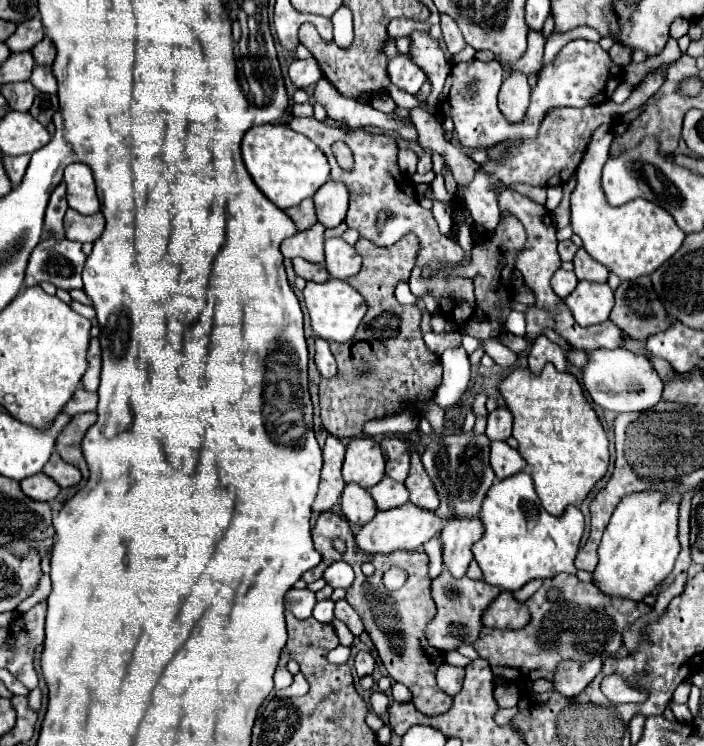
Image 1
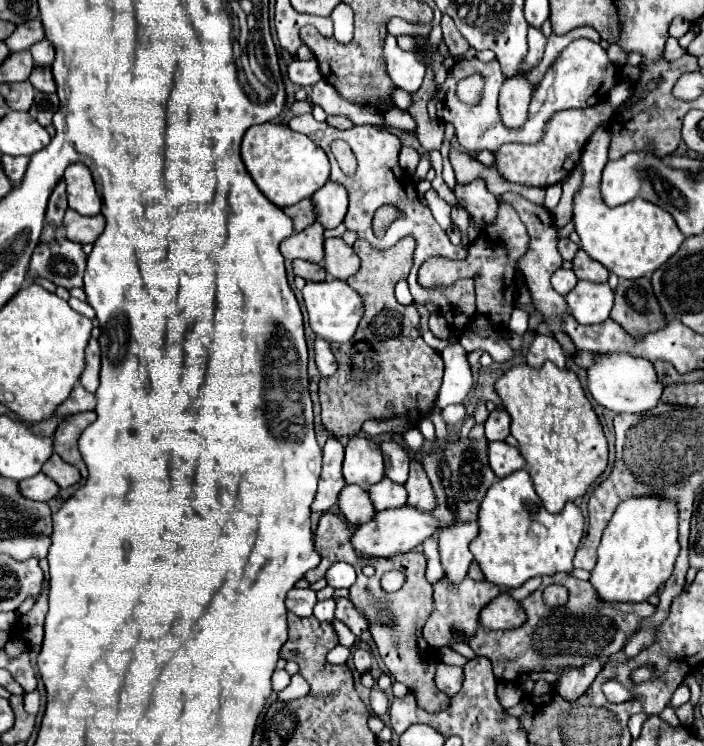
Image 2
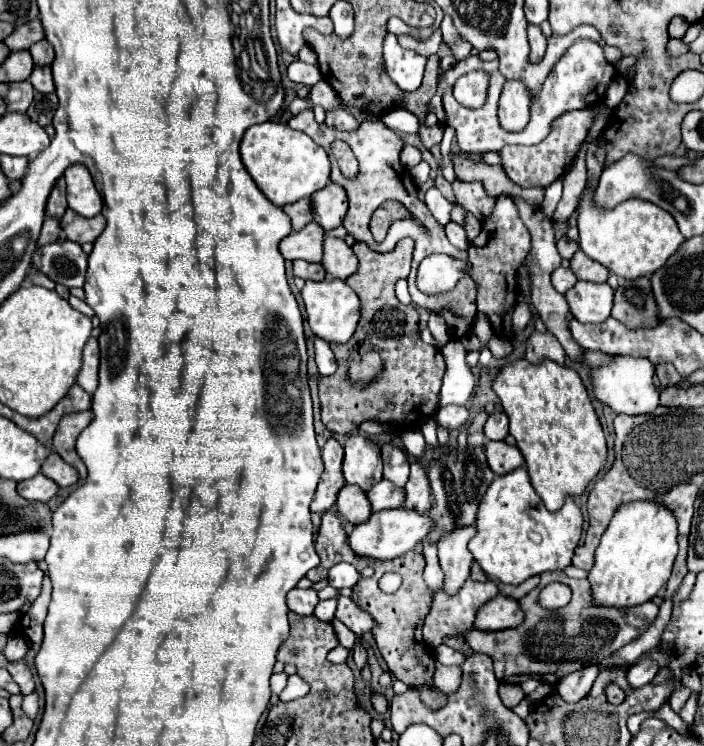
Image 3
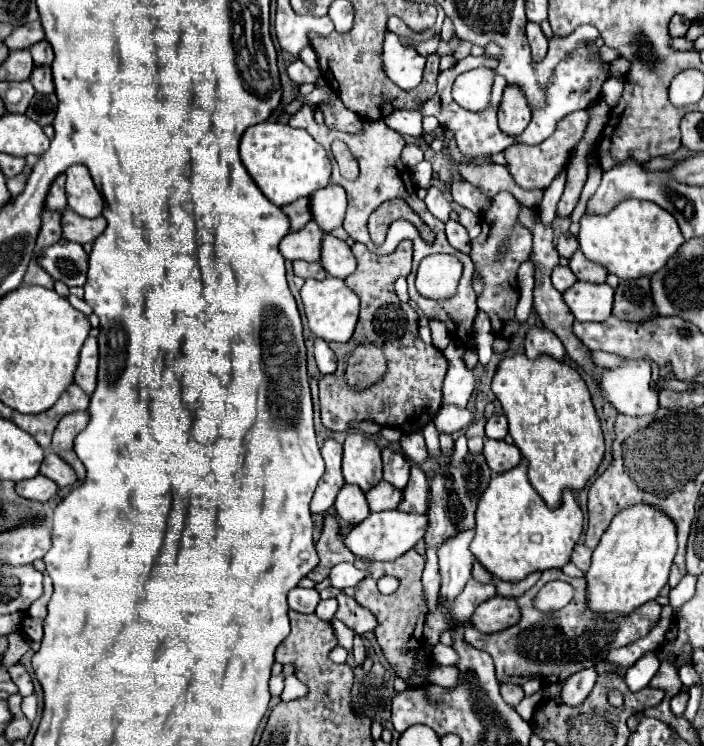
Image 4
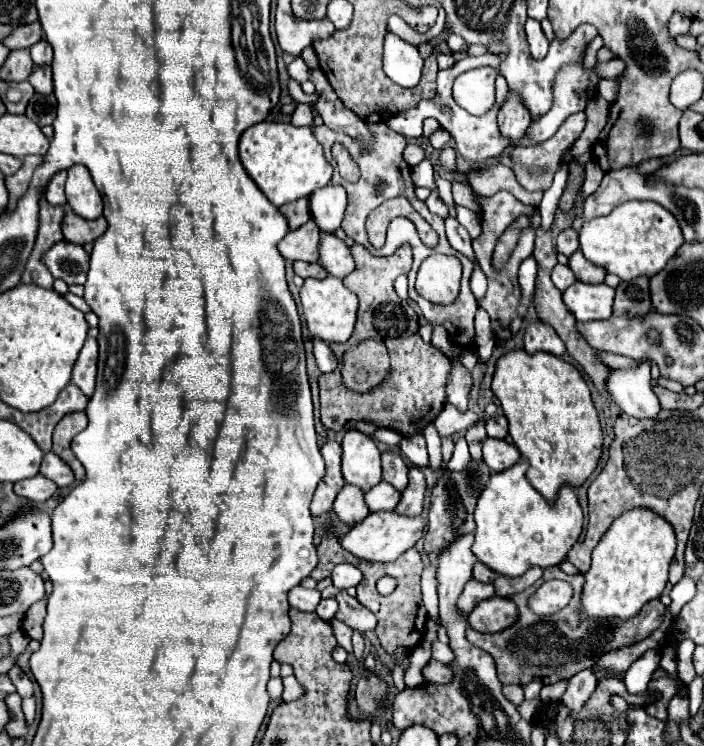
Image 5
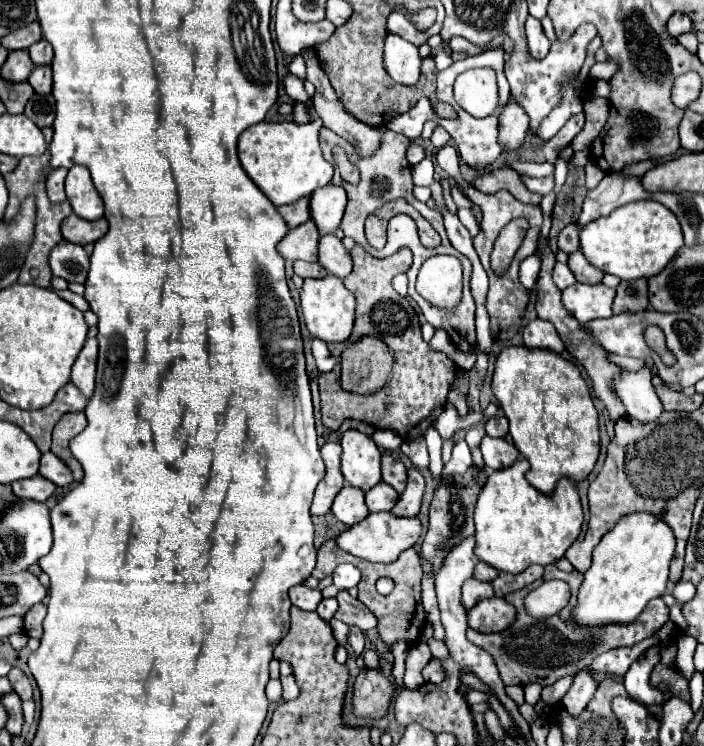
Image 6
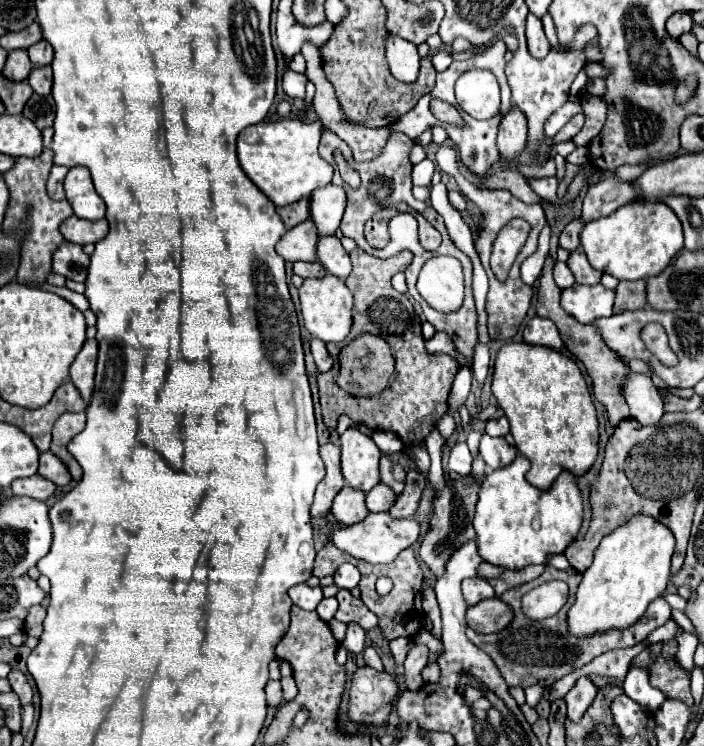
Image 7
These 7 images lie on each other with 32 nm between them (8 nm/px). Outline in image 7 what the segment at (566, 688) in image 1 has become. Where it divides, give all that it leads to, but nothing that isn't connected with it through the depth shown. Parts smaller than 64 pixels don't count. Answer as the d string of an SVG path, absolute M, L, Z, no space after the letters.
M580 678L576 682L576 686L564 696L566 704L568 704L568 718L572 722L580 722L582 716L586 714L588 706L594 702L598 688L590 682L590 678Z

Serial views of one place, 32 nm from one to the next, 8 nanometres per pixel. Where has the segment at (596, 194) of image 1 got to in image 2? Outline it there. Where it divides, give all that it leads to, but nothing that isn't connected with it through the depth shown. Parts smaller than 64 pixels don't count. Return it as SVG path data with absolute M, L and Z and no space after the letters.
M602 126L592 134L584 148L584 184L574 198L574 226L580 236L580 246L592 260L600 262L620 278L636 280L640 276L652 276L652 272L680 248L684 234L678 230L674 218L666 210L642 198L630 200L616 208L602 204L600 181L603 168L608 162L608 144L610 136L606 126Z

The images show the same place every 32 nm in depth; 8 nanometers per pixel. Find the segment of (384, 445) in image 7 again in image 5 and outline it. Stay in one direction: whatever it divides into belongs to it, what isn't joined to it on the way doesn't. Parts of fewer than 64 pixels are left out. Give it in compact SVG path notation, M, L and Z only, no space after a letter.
M386 428L386 430L376 430L374 440L378 440L378 442L386 444L388 448L394 448L394 446L398 446L398 444L400 444L402 436L400 436L398 432L394 432L394 430L388 430L388 428Z

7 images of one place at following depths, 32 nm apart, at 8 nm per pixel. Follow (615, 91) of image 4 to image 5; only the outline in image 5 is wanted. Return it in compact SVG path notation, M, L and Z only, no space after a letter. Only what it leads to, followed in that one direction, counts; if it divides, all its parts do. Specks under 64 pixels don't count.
M600 80L598 88L596 88L596 96L602 96L604 100L612 100L612 96L616 96L616 80Z

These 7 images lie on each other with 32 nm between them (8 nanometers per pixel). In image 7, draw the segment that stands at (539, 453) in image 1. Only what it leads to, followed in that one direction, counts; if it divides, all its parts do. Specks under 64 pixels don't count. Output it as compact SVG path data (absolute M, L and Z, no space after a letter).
M508 342L500 348L494 362L492 392L510 420L510 434L514 436L518 452L532 462L532 468L526 474L526 480L532 486L548 490L562 470L570 470L574 476L582 476L586 470L590 470L598 454L598 420L588 386L578 364L572 358L546 346Z

